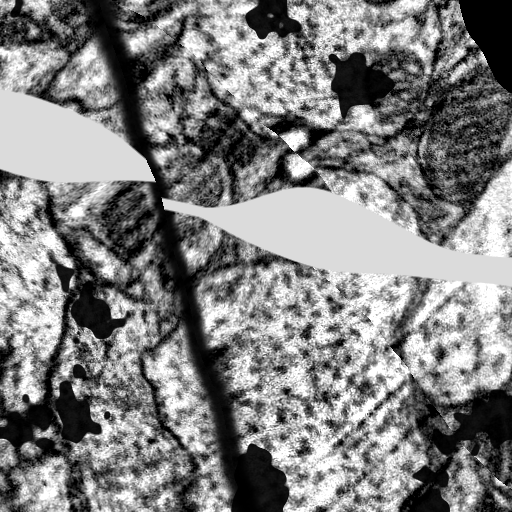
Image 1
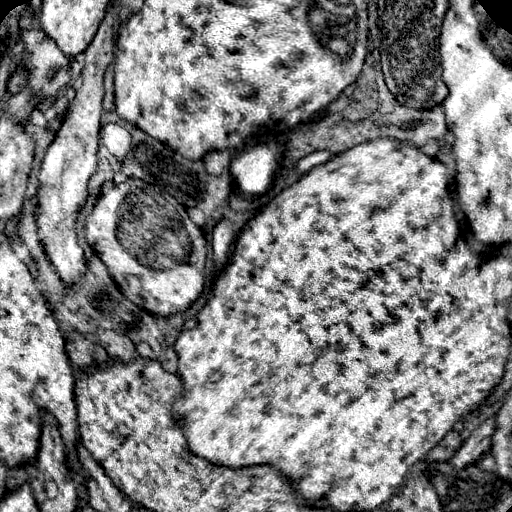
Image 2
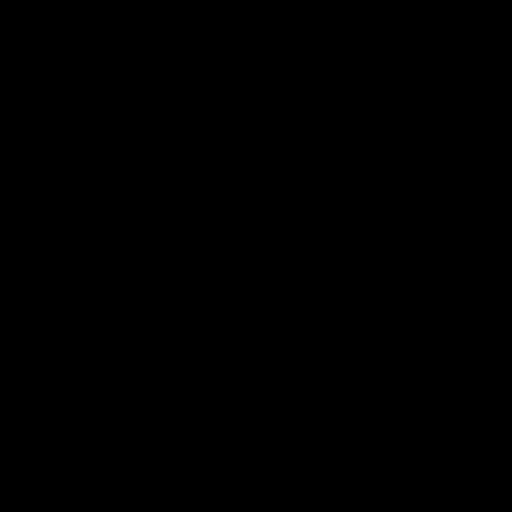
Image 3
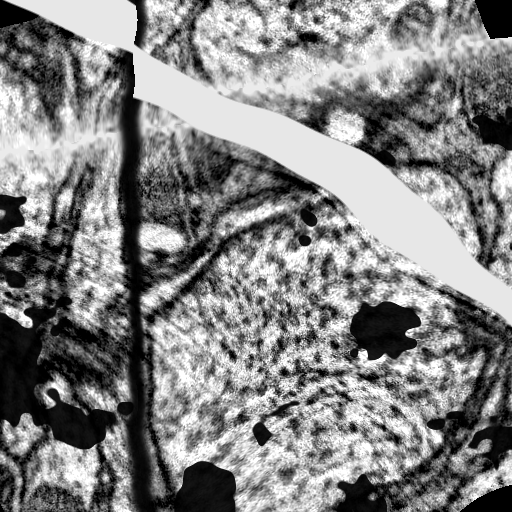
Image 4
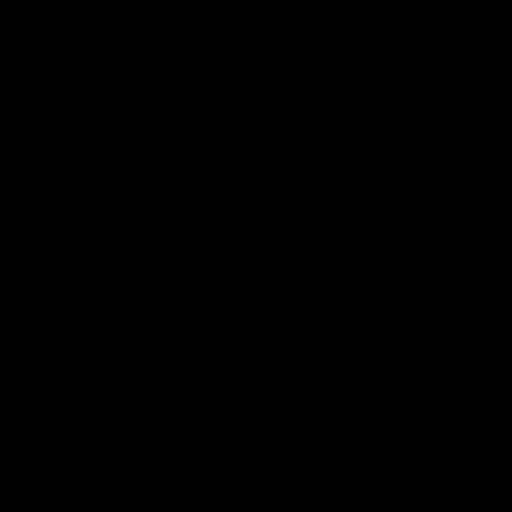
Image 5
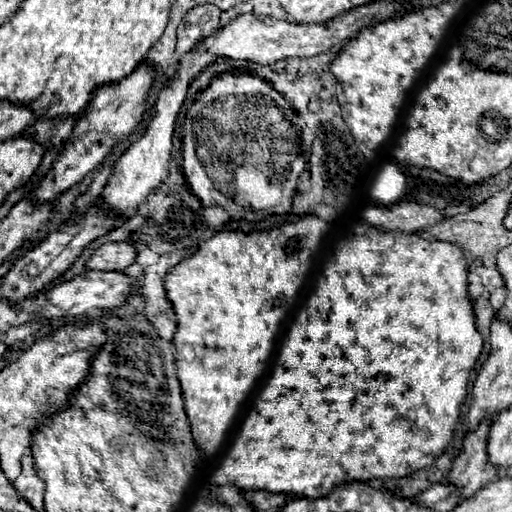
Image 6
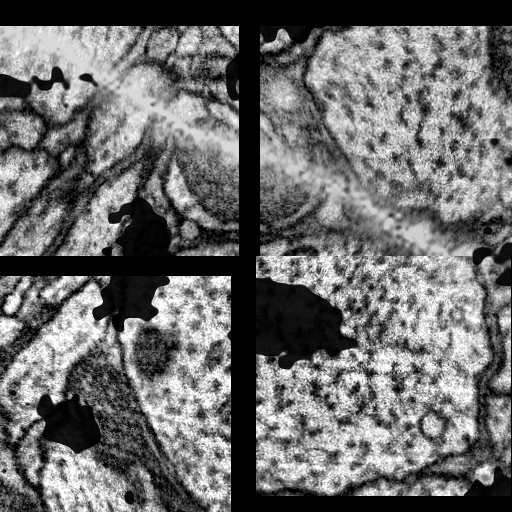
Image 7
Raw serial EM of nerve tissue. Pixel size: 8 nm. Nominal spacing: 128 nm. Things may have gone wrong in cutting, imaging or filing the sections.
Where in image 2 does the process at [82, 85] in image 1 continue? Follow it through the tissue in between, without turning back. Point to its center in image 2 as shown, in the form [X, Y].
[4, 169]

